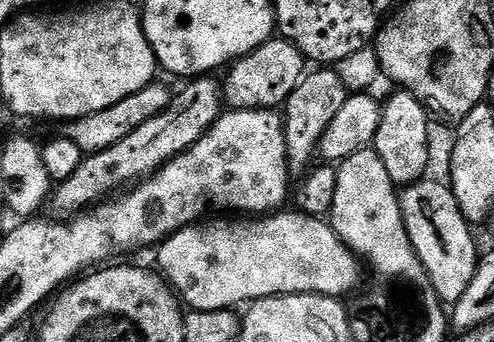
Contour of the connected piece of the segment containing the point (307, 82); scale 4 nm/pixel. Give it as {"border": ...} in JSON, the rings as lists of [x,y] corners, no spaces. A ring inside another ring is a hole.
{"border":[[[322,66],[313,72],[307,71],[302,81],[292,90],[284,105],[284,127],[286,129],[286,164],[289,166],[291,179],[302,180],[311,171],[310,159],[319,151],[328,126],[340,114],[348,91],[340,74],[333,67]]]}

